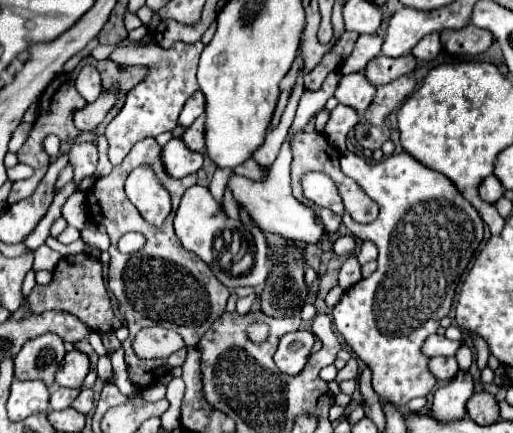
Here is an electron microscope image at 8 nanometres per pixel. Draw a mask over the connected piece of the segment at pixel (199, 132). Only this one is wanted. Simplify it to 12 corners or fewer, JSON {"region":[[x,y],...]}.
{"region":[[205,115],[181,139],[191,151],[205,151]]}

